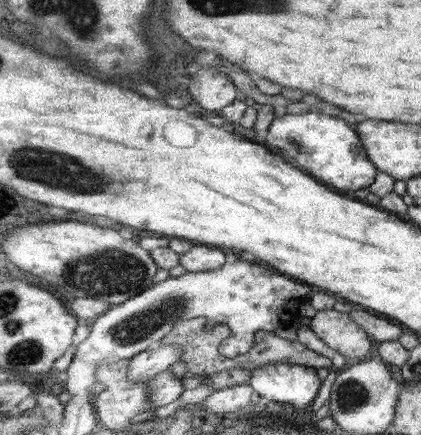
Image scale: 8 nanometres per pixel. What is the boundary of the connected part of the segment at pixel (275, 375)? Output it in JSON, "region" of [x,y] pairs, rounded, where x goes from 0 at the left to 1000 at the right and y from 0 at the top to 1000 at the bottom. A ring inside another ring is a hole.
{"region":[[[637,837],[637,841],[596,853],[599,867],[589,880],[610,899],[610,910],[620,920],[686,926],[703,940],[734,940],[765,890],[765,871],[755,867],[751,851],[746,844],[724,844],[715,837]]]}

